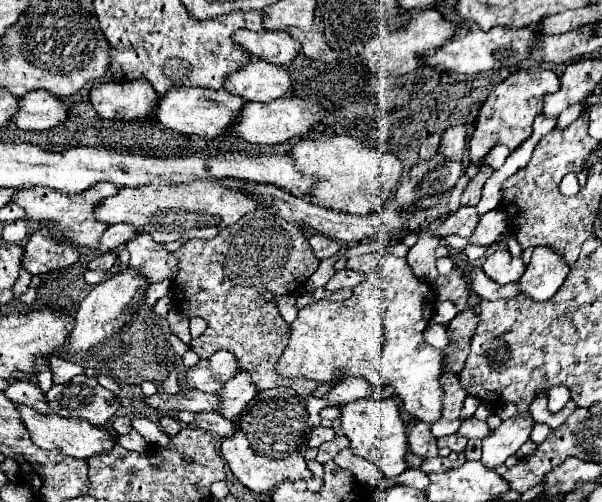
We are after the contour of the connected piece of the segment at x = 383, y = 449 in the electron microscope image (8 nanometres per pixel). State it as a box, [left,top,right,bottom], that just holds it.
[341,399,407,479]

